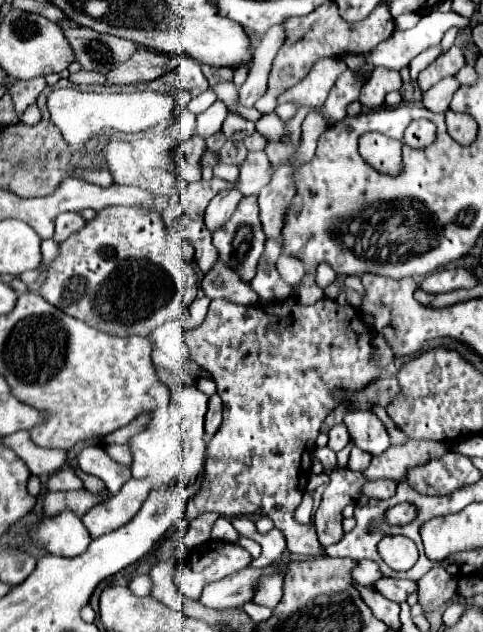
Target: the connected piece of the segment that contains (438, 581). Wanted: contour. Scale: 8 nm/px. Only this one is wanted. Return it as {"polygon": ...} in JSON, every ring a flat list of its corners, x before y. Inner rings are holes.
{"polygon":[[433,567,419,581,419,603,427,607,427,613,437,611,455,595,457,579,449,575,443,567]]}

